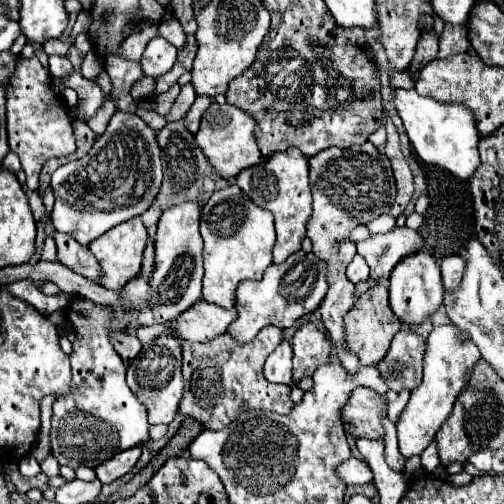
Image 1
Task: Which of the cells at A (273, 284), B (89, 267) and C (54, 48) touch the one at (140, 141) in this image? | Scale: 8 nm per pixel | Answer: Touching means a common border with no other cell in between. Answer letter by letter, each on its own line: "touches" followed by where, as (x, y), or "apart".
A: apart
B: touches (73, 237)
C: apart

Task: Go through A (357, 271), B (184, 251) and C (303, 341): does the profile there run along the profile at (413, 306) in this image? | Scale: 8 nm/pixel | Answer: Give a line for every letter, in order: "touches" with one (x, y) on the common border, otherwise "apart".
A: apart
B: apart
C: apart

